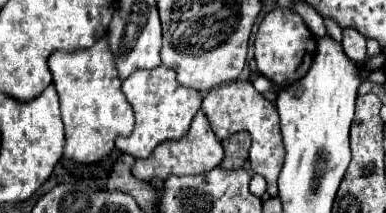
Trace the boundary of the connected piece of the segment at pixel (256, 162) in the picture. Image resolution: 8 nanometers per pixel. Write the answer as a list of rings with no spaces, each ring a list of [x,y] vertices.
[[[229,82],[223,86],[217,86],[209,90],[203,98],[201,110],[205,112],[213,132],[217,138],[227,138],[235,132],[249,132],[251,134],[251,150],[249,150],[249,162],[255,174],[261,174],[267,180],[267,192],[271,196],[277,196],[277,176],[283,166],[285,148],[281,140],[281,128],[279,128],[279,114],[273,102],[263,98],[251,82]]]

